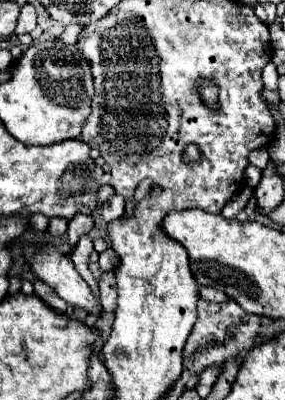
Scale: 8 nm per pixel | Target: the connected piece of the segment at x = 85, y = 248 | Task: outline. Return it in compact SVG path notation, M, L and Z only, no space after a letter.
M83 235L83 237L79 239L79 243L73 247L71 259L73 259L75 269L79 271L79 275L81 275L81 277L85 279L85 283L91 287L95 299L99 299L97 279L93 279L93 275L91 275L91 271L89 271L89 267L87 267L87 265L89 265L89 255L91 255L91 251L93 251L93 241L91 241L87 235Z

